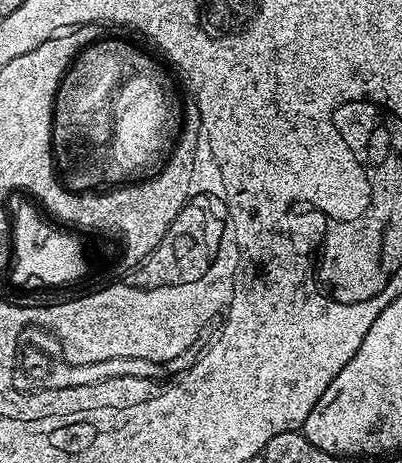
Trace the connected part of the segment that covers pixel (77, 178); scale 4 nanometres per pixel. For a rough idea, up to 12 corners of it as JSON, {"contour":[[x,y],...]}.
{"contour":[[123,37],[59,83],[51,154],[75,191],[154,176],[177,95]]}

